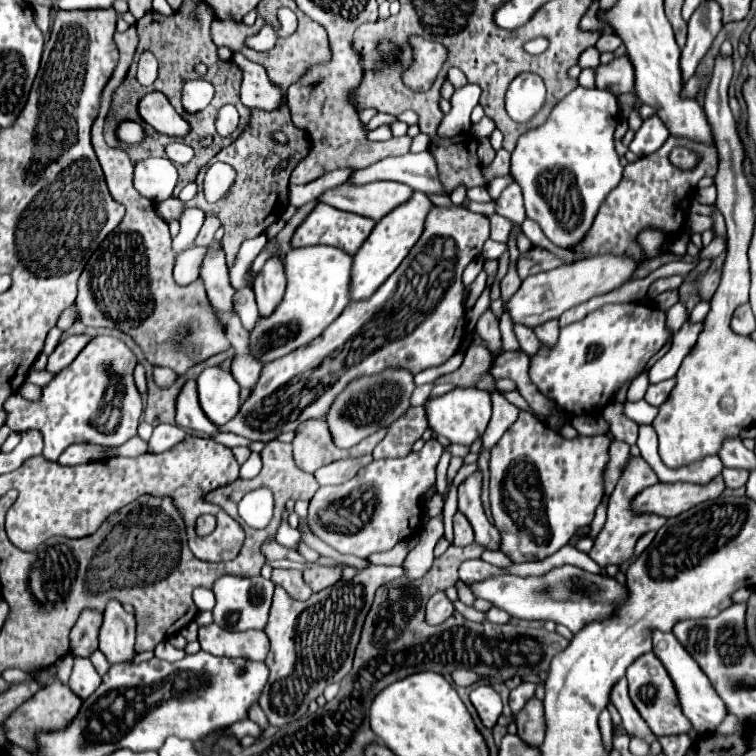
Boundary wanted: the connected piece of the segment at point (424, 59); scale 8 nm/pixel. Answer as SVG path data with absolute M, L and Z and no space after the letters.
M410 36L410 48L412 48L412 62L402 74L402 80L408 88L424 92L432 86L434 78L444 66L448 50L446 46L430 42L422 36Z

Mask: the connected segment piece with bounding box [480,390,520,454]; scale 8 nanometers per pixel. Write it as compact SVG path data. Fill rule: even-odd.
M494 390L490 394L490 398L492 398L492 420L490 420L488 428L486 428L486 434L482 436L480 454L484 450L490 450L502 438L502 434L514 424L514 420L518 418L518 412L520 412L514 404L510 404L506 400L502 390Z

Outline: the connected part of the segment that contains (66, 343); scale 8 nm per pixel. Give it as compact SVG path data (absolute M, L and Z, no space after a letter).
M80 334L80 336L66 336L58 344L58 348L50 354L48 370L54 372L54 374L58 374L62 368L66 368L78 356L78 352L86 346L88 340L90 340L90 336L84 336L84 334Z

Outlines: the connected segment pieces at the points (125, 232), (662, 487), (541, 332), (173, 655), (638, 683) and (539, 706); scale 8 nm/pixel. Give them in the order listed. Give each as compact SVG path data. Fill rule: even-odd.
M130 26L122 34L116 32L114 40L120 50L120 62L114 70L114 76L104 88L102 106L92 126L92 146L104 170L108 190L114 200L126 206L126 216L120 226L106 236L106 240L84 266L84 272L78 280L76 306L80 310L80 322L84 326L116 328L128 334L142 348L146 360L152 366L166 366L176 370L178 374L184 374L206 358L228 350L230 342L226 338L222 322L218 322L216 310L206 298L202 280L198 278L194 280L194 284L188 286L180 286L174 282L174 254L170 250L172 238L168 232L168 224L156 216L154 202L142 198L142 194L134 190L134 168L130 158L122 150L110 148L104 142L102 128L104 118L110 110L112 94L122 84L138 46L136 28Z
M718 474L708 484L688 484L688 482L674 482L664 484L658 482L646 490L642 490L632 500L632 512L634 514L658 514L664 518L678 516L696 504L704 500L714 500L724 492L726 484L722 482L722 476Z
M550 320L550 322L544 322L544 326L538 326L534 328L534 333L542 344L546 346L554 346L556 340L558 340L558 320Z
M166 640L166 642L160 642L160 644L154 648L154 654L156 654L158 658L162 658L162 660L168 660L168 662L176 662L176 660L182 660L182 658L186 656L184 650L174 648L168 640Z
M642 654L628 670L626 670L626 678L628 678L628 688L630 688L630 698L634 702L634 706L638 708L638 712L642 714L642 718L646 720L646 724L650 726L650 730L656 736L670 736L670 734L684 734L690 732L690 720L686 716L682 716L682 710L678 706L678 692L674 690L674 682L670 680L670 676L666 674L666 668L662 666L662 662L652 654Z
M536 696L530 698L526 702L526 706L516 714L516 728L518 728L518 736L528 742L530 746L540 746L542 738L546 734L544 730L544 704L542 700L538 700Z

